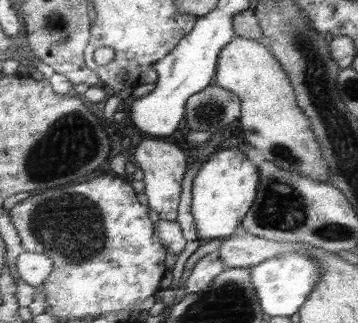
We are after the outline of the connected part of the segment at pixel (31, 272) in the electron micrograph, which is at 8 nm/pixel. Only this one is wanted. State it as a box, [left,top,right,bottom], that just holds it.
[17,251,55,289]

